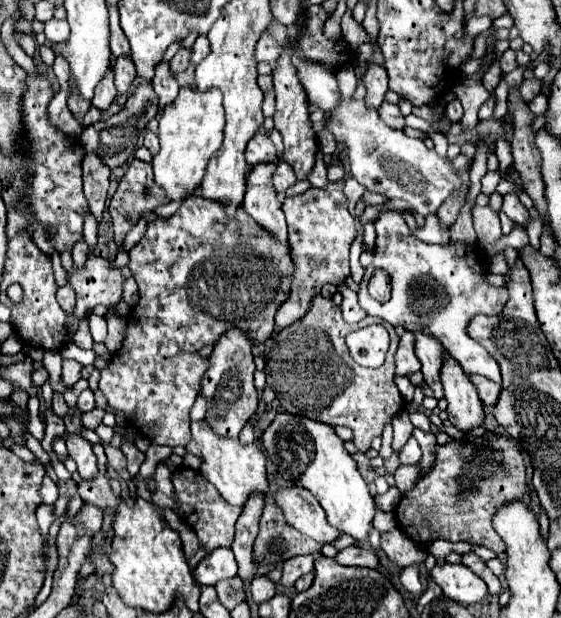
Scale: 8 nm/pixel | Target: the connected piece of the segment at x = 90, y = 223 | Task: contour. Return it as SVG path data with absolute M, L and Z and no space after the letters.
M92 214L86 216L86 224L84 224L84 242L88 244L88 254L94 254L96 248L96 220Z

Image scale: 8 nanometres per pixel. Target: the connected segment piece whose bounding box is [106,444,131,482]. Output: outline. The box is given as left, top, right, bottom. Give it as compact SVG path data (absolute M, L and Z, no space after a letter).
M106 444L106 456L108 456L110 466L120 474L122 480L126 480L126 482L131 480L131 476L128 474L128 470L126 470L126 458L124 458L122 450L116 450L116 448L112 448L112 446Z

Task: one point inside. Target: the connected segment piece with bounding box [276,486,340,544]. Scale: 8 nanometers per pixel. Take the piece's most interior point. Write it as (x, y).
(301, 510)

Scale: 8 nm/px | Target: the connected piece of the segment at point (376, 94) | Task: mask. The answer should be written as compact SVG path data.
M370 64L362 76L362 82L366 86L366 98L364 102L370 108L378 109L378 106L384 102L384 94L388 92L388 76L384 72L384 68Z

